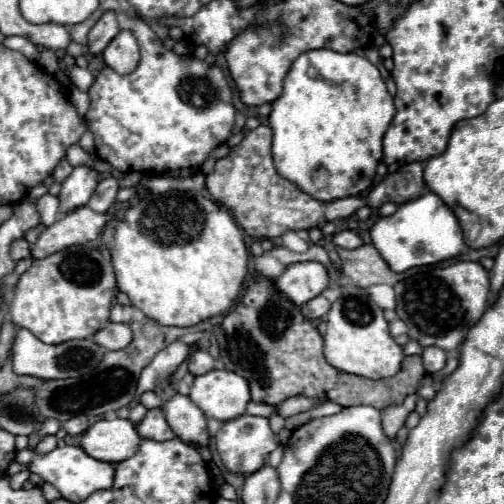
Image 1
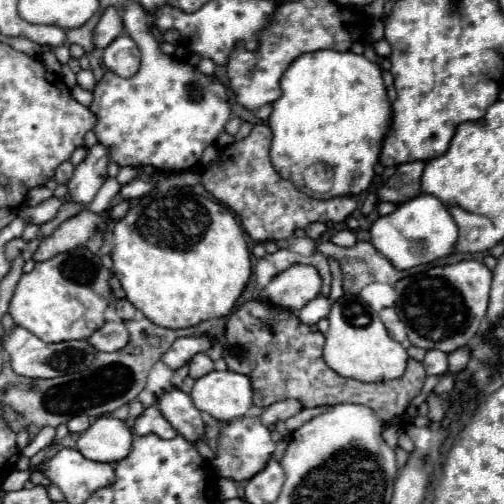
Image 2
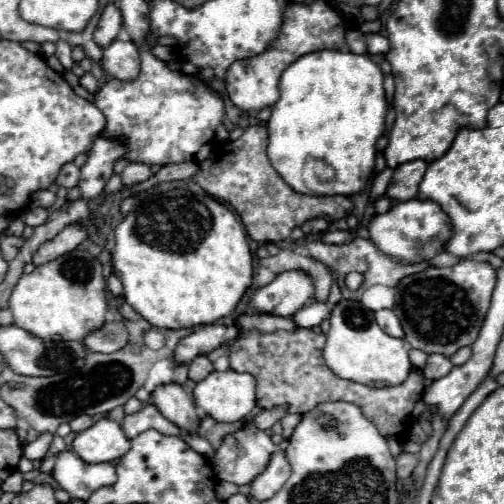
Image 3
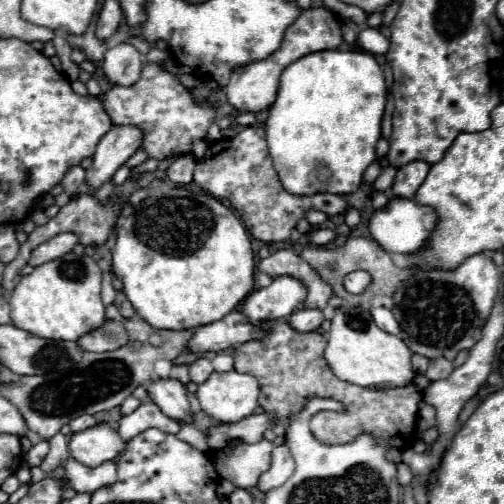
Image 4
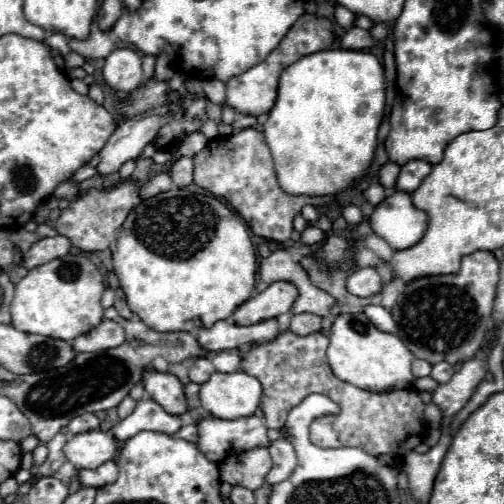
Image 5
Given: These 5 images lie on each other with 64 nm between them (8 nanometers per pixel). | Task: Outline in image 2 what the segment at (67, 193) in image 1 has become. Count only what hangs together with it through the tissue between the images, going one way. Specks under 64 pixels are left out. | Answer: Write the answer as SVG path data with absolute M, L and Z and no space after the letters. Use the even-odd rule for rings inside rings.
M102 144L88 148L86 160L76 166L74 176L66 184L70 200L80 206L88 206L96 196L98 188L106 180L106 166L108 166L108 148Z

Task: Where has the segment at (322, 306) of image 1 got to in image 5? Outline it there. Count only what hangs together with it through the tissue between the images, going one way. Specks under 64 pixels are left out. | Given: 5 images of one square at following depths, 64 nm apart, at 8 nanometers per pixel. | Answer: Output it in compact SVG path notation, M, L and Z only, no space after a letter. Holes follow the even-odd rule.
M294 314L292 316L292 322L290 322L290 330L294 334L300 334L300 336L306 336L306 334L312 334L312 332L318 332L320 330L320 322L322 318L316 316L316 314Z

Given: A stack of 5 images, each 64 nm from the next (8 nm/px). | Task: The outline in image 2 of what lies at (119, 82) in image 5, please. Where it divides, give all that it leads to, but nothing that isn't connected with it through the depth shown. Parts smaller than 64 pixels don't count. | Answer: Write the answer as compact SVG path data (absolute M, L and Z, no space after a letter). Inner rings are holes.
M120 34L108 48L104 48L104 66L122 78L130 78L138 72L140 52L136 42L128 34Z

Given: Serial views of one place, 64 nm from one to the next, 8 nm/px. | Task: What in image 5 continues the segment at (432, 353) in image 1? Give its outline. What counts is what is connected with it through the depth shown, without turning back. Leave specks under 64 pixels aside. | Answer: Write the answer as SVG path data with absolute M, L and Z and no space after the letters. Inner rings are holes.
M448 362L434 364L434 366L432 366L432 372L430 372L430 376L432 376L438 384L448 382L448 380L452 378L452 374L454 374L454 366L452 366L452 364L448 364Z

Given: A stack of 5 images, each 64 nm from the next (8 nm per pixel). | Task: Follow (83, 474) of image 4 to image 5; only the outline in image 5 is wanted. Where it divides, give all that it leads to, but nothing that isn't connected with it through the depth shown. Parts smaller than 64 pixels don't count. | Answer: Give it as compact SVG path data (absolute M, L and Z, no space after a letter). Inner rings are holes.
M110 460L94 470L76 470L80 488L102 488L104 484L112 484L118 476L118 466Z

